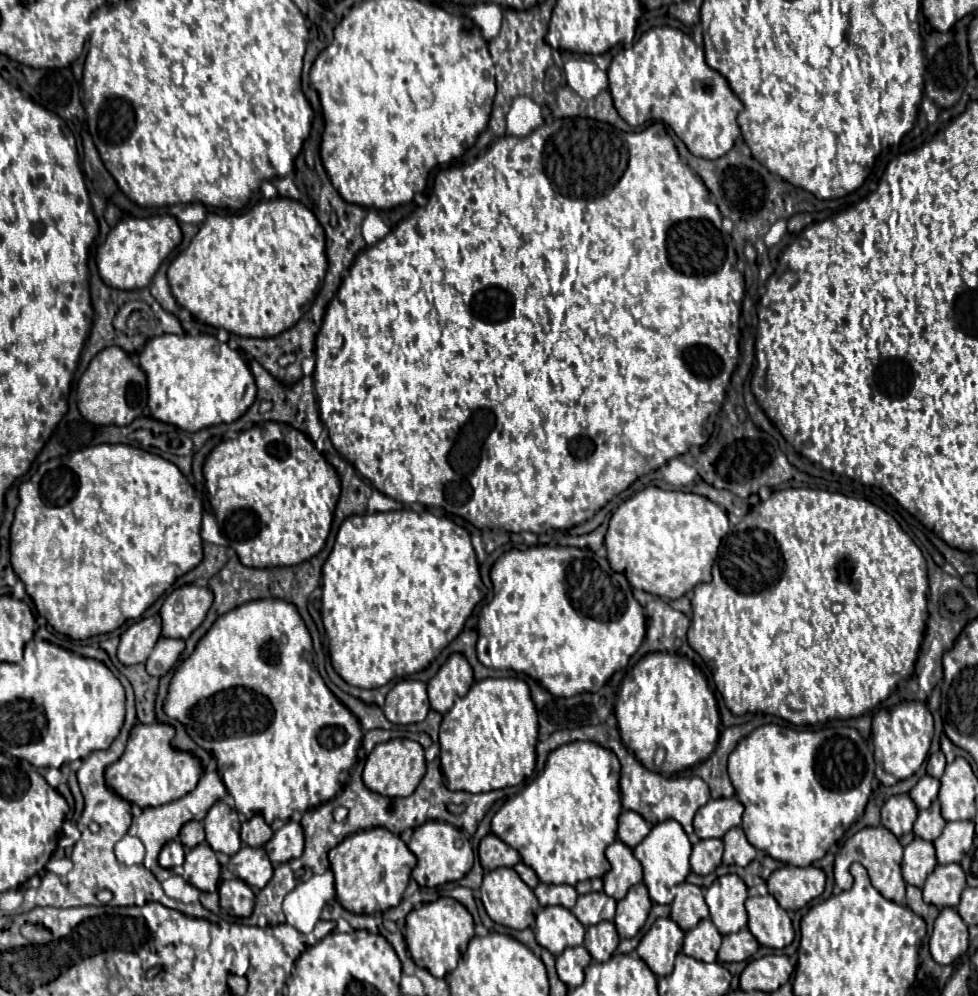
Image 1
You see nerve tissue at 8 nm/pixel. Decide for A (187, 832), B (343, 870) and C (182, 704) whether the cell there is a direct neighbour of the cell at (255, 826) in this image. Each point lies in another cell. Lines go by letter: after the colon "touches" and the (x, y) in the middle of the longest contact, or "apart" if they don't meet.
A: apart
B: apart
C: touches (261, 817)

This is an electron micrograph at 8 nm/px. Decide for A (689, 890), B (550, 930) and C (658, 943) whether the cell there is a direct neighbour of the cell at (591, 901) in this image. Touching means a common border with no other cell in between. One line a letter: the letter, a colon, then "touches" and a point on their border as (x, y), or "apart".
A: apart
B: touches (577, 918)
C: apart

